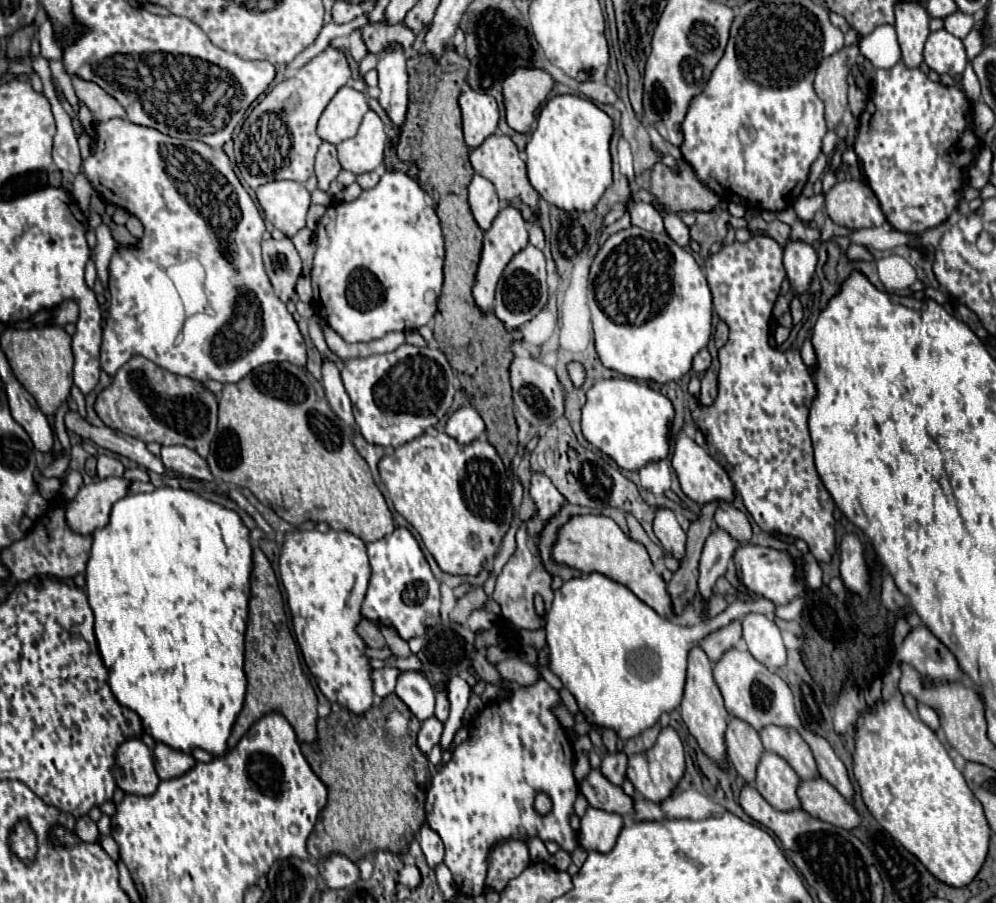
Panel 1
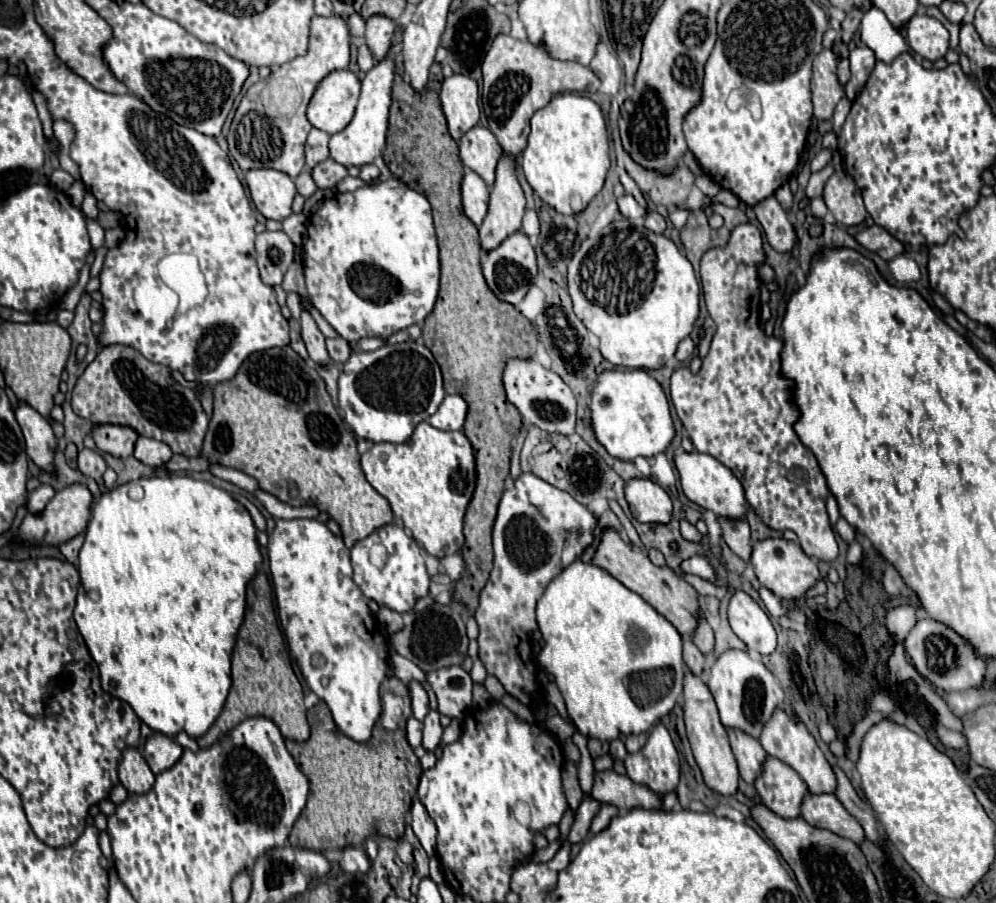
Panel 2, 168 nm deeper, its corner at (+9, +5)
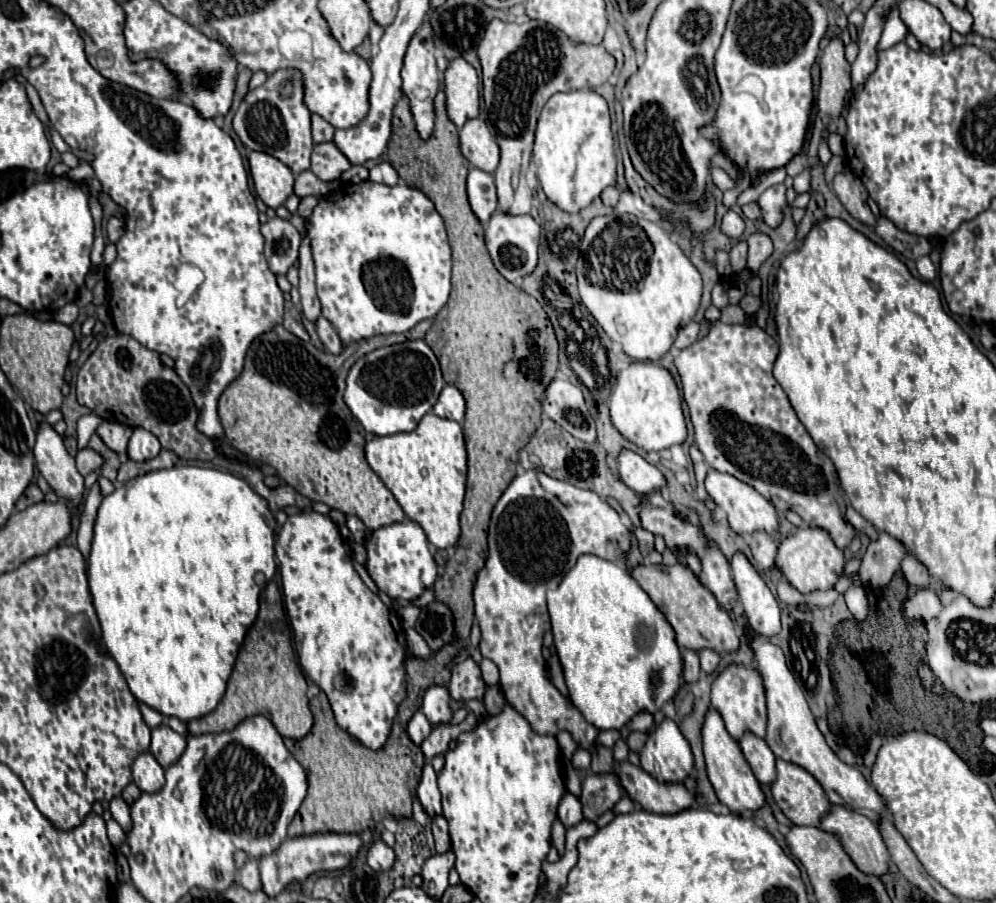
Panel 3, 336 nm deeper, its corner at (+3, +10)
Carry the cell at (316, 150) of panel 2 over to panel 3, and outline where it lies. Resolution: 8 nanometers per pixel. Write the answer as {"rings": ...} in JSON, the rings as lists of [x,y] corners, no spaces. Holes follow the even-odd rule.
{"rings":[[[312,115],[312,137],[314,143],[330,143],[334,139],[334,127],[318,115]]]}

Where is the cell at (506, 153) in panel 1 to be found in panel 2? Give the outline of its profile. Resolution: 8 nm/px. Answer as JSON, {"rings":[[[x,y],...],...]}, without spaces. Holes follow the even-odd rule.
{"rings":[[[474,126],[460,138],[458,146],[460,146],[462,164],[474,170],[478,176],[482,176],[482,180],[488,186],[492,186],[494,170],[502,154],[502,148],[498,148],[494,134],[484,126]]]}

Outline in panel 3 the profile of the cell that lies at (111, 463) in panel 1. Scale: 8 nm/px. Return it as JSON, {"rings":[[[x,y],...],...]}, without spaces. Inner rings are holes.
{"rings":[[[90,447],[78,451],[78,455],[76,455],[76,467],[78,467],[82,477],[86,477],[88,473],[100,469],[102,465],[104,465],[104,457],[100,453],[96,453],[94,449],[90,449]]]}

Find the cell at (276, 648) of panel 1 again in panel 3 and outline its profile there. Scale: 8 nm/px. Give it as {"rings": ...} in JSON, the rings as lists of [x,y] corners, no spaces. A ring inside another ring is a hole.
{"rings":[[[270,581],[262,591],[258,617],[250,627],[250,631],[246,633],[246,639],[240,647],[232,677],[228,681],[226,695],[212,713],[204,715],[202,719],[190,721],[188,731],[192,735],[230,731],[246,717],[264,715],[274,723],[274,727],[282,737],[302,739],[304,735],[308,735],[314,723],[306,693],[308,685],[296,663],[296,655],[292,649],[292,631],[284,613],[282,595],[278,585]]]}

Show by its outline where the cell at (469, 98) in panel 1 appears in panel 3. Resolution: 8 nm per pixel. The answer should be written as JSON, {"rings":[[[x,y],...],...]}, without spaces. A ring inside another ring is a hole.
{"rings":[[[464,59],[450,61],[450,67],[444,71],[444,93],[446,93],[446,111],[450,121],[460,129],[468,119],[478,117],[480,111],[480,89],[478,89],[478,75],[476,69],[466,63]]]}

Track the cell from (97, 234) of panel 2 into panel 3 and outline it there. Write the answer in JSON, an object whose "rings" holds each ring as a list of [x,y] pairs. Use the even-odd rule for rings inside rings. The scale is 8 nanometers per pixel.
{"rings":[[[112,217],[109,219],[106,225],[106,236],[112,243],[116,243],[120,237],[122,237],[122,233],[124,233],[124,223],[120,221],[120,219],[116,219],[116,217]]]}

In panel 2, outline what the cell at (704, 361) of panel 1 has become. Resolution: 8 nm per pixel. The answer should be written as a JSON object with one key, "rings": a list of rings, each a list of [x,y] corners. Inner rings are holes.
{"rings":[[[684,338],[684,340],[678,344],[678,350],[676,350],[674,358],[676,358],[676,360],[680,360],[680,362],[686,362],[694,352],[696,352],[694,342],[692,342],[690,338]]]}

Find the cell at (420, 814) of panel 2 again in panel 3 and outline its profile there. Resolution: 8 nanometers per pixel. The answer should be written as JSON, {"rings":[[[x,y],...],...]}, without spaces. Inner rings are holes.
{"rings":[[[426,763],[424,773],[422,773],[422,781],[418,785],[418,799],[422,803],[422,809],[428,817],[436,817],[442,815],[442,805],[440,805],[440,791],[436,785],[436,773],[432,769],[430,763]]]}

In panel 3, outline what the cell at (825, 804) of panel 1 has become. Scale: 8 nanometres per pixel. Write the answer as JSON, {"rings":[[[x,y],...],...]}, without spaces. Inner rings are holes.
{"rings":[[[832,805],[830,811],[820,819],[820,829],[832,833],[842,843],[842,847],[846,849],[846,853],[852,857],[852,861],[858,865],[860,871],[870,873],[870,875],[878,875],[878,877],[888,871],[890,857],[888,857],[886,845],[882,841],[878,827],[874,825],[874,821],[868,819],[866,815],[856,813],[852,809],[846,809],[846,807],[840,807],[840,805]]]}

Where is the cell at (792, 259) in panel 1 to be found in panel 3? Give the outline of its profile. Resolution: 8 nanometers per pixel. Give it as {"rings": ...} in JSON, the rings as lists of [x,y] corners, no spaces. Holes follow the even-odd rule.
{"rings":[[[774,185],[766,189],[758,197],[758,205],[762,211],[762,219],[768,227],[778,227],[784,219],[784,207],[786,203],[786,187],[784,185]]]}

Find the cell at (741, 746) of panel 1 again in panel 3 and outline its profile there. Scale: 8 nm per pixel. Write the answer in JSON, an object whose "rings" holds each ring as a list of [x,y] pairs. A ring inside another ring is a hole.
{"rings":[[[744,733],[738,743],[740,743],[740,749],[742,749],[754,777],[760,783],[772,783],[776,779],[776,769],[774,769],[776,757],[770,751],[770,747],[766,745],[766,741],[752,733]]]}

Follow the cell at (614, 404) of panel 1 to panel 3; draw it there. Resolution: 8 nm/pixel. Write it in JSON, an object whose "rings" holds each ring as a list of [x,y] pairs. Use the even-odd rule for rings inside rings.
{"rings":[[[652,361],[630,363],[616,377],[610,397],[612,425],[634,445],[644,451],[662,451],[684,443],[686,423],[682,415],[682,399],[672,375]]]}

